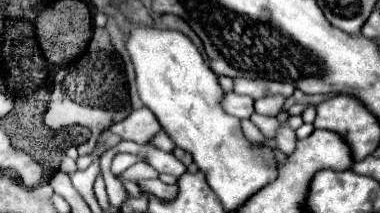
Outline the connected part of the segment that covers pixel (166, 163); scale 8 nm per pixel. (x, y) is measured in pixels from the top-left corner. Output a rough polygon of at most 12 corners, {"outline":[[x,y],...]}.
{"outline":[[122,141],[116,153],[146,155],[158,173],[180,179],[186,165],[172,153],[152,145],[136,145]]}

